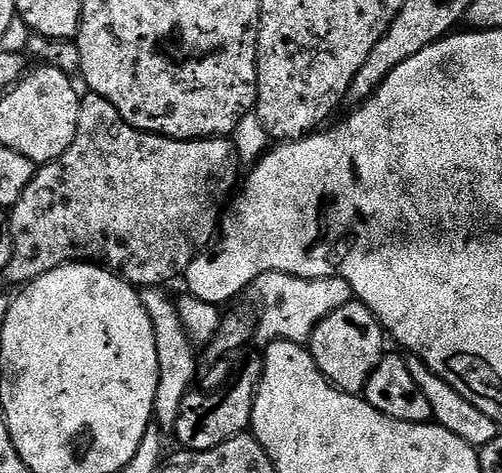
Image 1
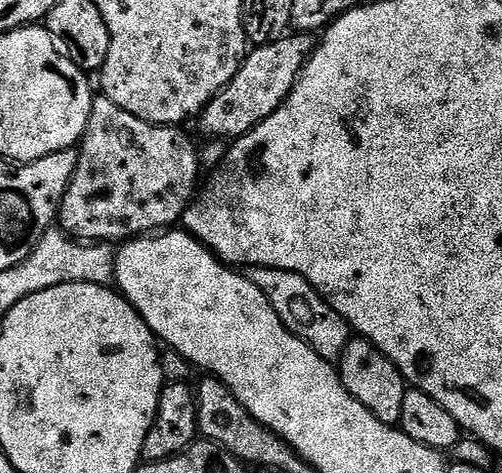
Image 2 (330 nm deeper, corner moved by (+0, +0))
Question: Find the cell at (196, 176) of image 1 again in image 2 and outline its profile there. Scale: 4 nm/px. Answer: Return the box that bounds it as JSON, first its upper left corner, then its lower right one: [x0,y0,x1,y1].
[58,94,201,242]

